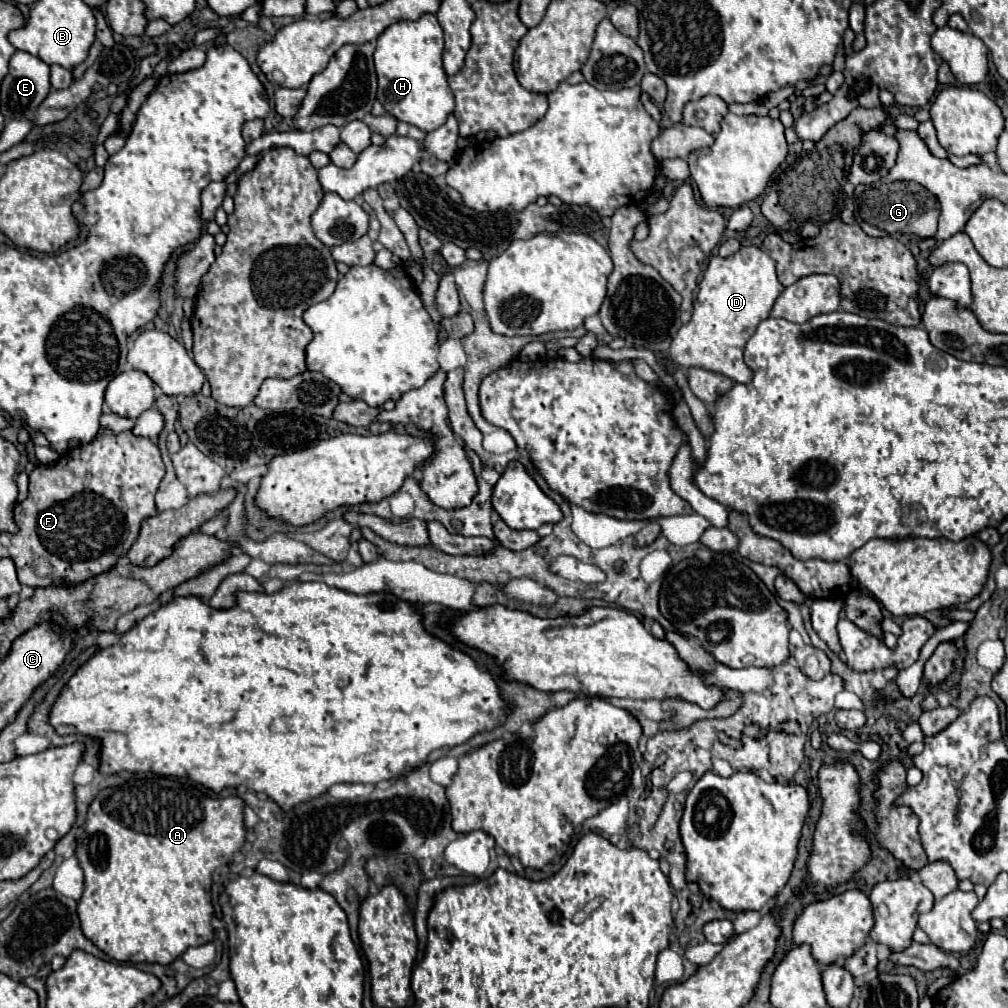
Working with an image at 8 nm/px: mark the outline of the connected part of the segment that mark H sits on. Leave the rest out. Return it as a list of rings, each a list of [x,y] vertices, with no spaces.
[[[424,13],[416,21],[398,21],[382,31],[376,41],[374,63],[378,73],[378,101],[384,109],[422,131],[438,129],[454,111],[454,97],[442,67],[444,33],[432,13]]]

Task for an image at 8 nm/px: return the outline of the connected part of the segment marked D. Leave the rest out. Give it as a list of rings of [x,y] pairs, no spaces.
[[[742,247],[734,257],[712,257],[694,301],[692,319],[678,329],[670,345],[670,357],[680,367],[698,365],[730,377],[736,383],[750,383],[752,369],[744,363],[744,347],[758,323],[770,317],[776,297],[782,293],[776,277],[776,263],[760,247]]]

